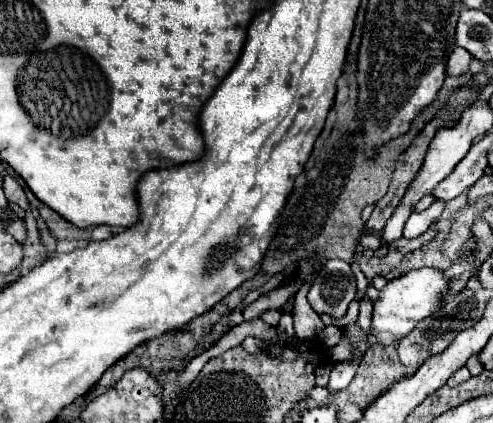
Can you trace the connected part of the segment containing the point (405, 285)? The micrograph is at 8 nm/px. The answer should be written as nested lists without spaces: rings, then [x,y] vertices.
[[[419,268],[391,280],[383,290],[381,298],[373,304],[371,334],[379,344],[393,344],[407,336],[423,318],[433,316],[443,306],[443,296],[451,286],[451,278],[439,268]]]

